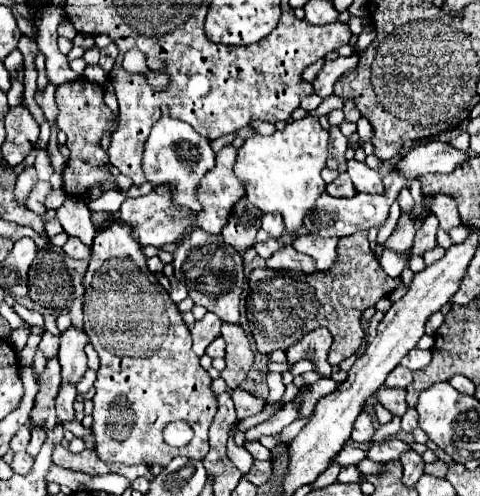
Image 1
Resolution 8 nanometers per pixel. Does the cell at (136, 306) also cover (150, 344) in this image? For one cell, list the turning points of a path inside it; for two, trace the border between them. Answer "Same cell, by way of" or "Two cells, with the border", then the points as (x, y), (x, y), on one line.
Same cell, by way of (140, 326)

